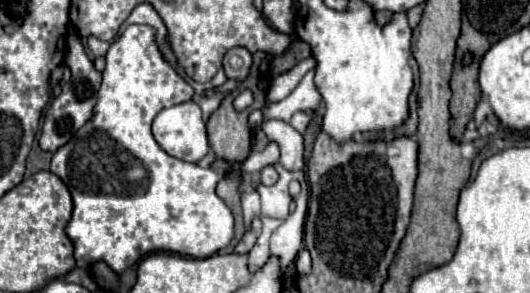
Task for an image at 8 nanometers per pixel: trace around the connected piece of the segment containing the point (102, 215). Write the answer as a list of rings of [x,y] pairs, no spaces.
[[[129,26],[111,44],[105,58],[107,66],[103,70],[103,82],[93,118],[73,136],[73,140],[61,146],[51,160],[51,172],[67,184],[73,196],[73,218],[65,232],[75,246],[77,266],[85,268],[87,264],[103,258],[111,270],[119,274],[139,262],[143,256],[157,250],[193,258],[213,256],[233,238],[233,214],[215,194],[215,186],[225,174],[169,156],[151,134],[153,118],[163,108],[189,102],[193,88],[163,58],[151,26]]]

